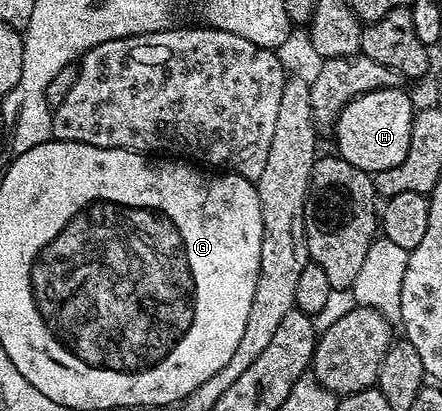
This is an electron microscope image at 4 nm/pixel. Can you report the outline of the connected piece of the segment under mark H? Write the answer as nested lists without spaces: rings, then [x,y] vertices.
[[[384,87],[355,97],[341,110],[337,118],[336,154],[355,165],[355,169],[370,173],[391,169],[391,165],[399,165],[399,161],[407,157],[407,149],[411,145],[414,114],[413,99],[401,87]]]

